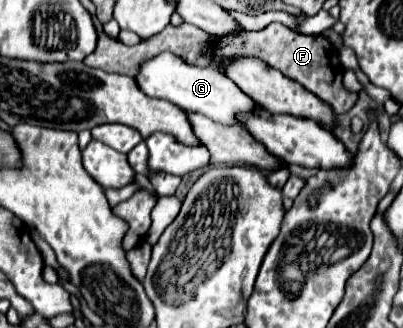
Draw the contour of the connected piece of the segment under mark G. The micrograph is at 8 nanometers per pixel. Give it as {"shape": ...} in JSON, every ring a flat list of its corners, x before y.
{"shape":[[161,52,155,58,139,64,135,82,139,90,147,96,169,100,187,112,203,112,205,116,211,116,215,122,221,124,239,124,235,120,235,112,251,112,251,108,255,108,255,102,247,98,247,94,243,94,239,88,235,88,235,84,231,84,227,76,213,68,187,64,179,56,173,56,171,52]]}

